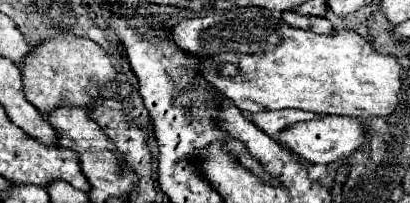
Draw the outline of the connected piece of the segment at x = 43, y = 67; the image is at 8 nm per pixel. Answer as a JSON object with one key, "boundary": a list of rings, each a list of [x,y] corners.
{"boundary":[[[59,33],[55,37],[43,39],[35,45],[35,49],[29,49],[29,53],[19,63],[19,69],[23,79],[23,95],[45,117],[61,105],[89,107],[93,103],[101,103],[89,99],[89,95],[85,93],[87,83],[105,85],[117,81],[117,71],[113,69],[107,53],[95,41],[73,33]]]}

